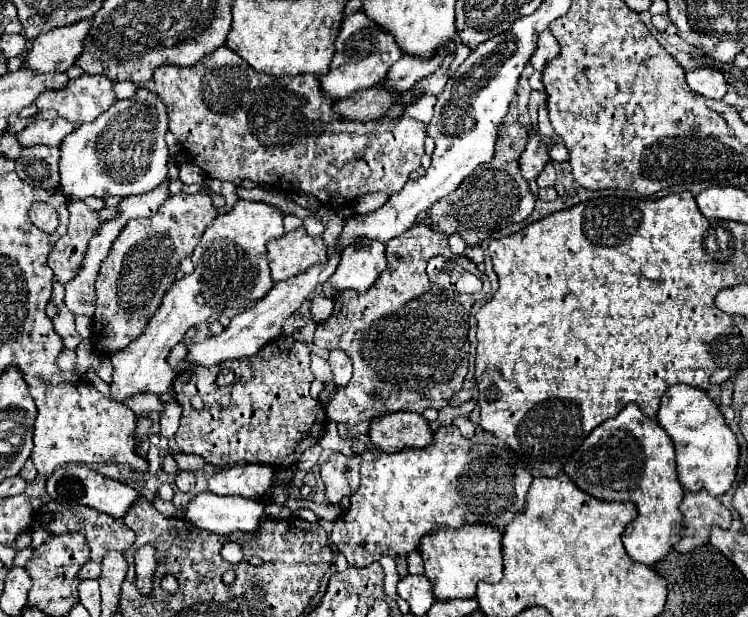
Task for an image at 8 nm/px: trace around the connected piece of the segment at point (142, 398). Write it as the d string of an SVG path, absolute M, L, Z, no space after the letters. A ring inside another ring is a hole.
M138 395L128 401L130 409L138 415L138 411L162 411L164 403L158 399L158 395Z

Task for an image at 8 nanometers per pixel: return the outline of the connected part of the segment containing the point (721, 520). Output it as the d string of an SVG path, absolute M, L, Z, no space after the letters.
M706 491L688 493L680 503L680 511L684 515L686 535L678 543L678 551L686 553L696 549L698 545L706 545L710 537L710 527L718 523L722 529L728 529L732 523L730 511L720 503L720 499L708 495Z

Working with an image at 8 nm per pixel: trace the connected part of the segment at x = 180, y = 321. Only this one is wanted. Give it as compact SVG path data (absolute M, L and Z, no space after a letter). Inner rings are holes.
M236 201L232 211L214 219L192 253L192 263L196 265L194 271L172 283L142 335L126 349L110 355L114 367L110 393L114 401L124 403L138 393L168 391L176 373L166 359L170 349L184 339L188 329L206 323L212 315L218 315L224 309L246 307L248 301L266 297L274 285L266 259L266 243L284 235L282 219L284 213L280 209L254 201Z

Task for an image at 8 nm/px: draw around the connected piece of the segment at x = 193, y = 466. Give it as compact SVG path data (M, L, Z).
M170 451L170 455L176 459L180 469L188 469L188 471L200 471L204 467L204 463L200 461L200 457L196 455L184 455L180 451Z

